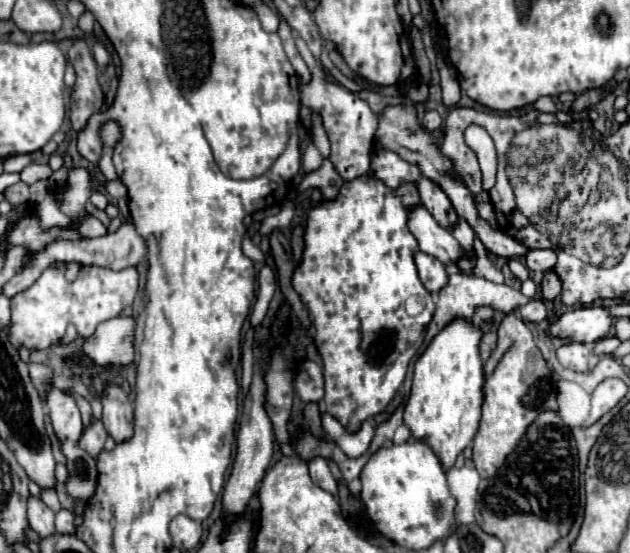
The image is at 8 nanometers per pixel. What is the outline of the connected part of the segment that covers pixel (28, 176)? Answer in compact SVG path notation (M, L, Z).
M32 161L28 167L22 169L20 177L22 177L24 183L28 183L30 186L32 183L36 183L36 181L46 181L52 173L54 173L54 171L50 169L48 163L36 163L36 161Z

